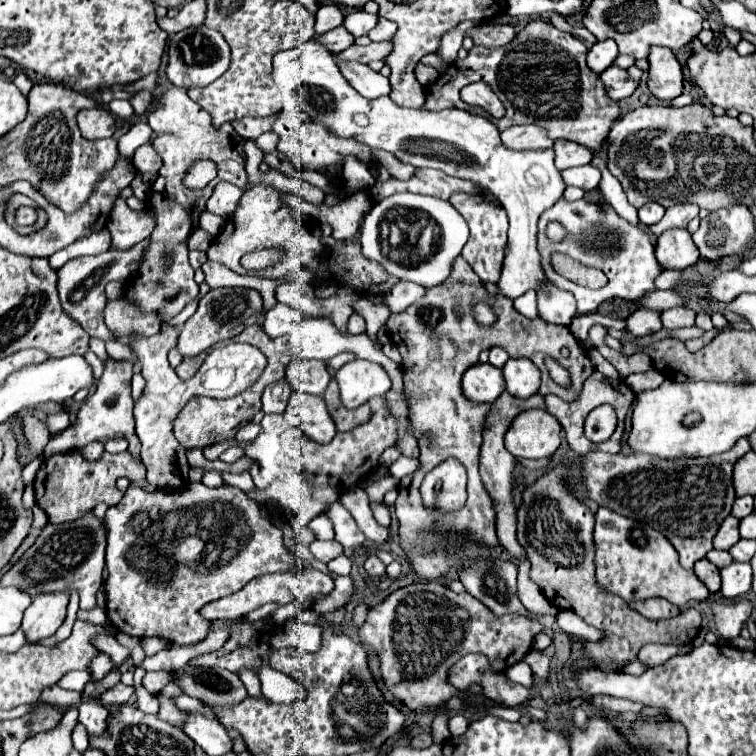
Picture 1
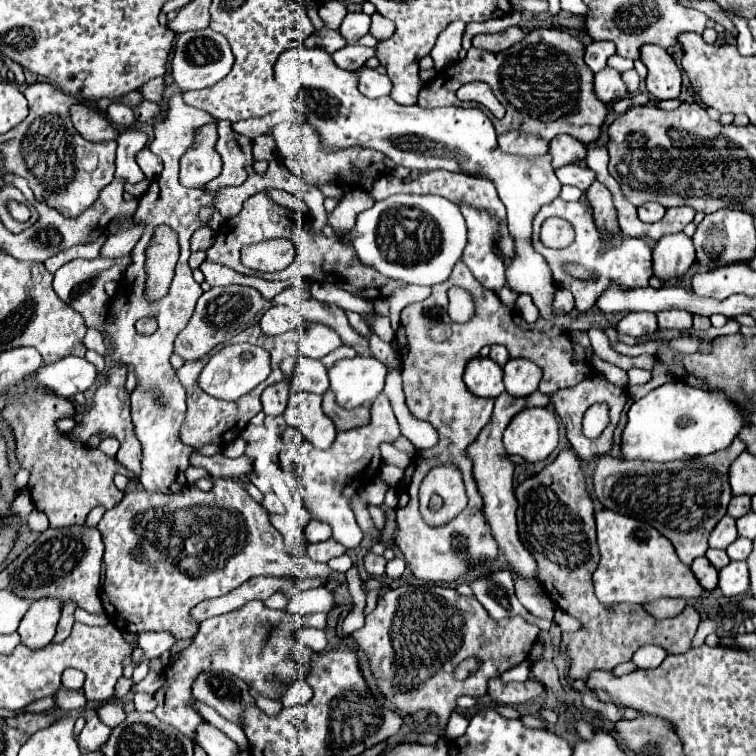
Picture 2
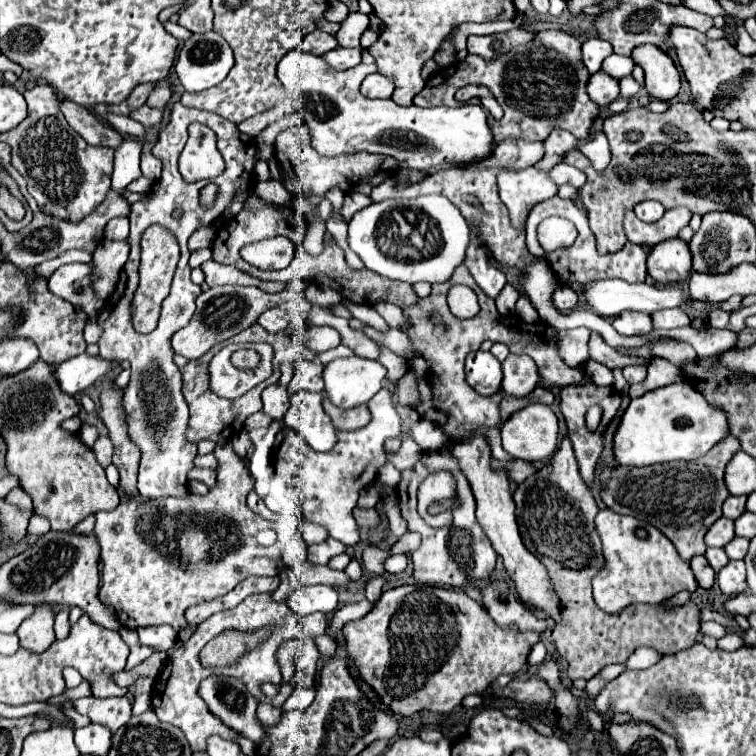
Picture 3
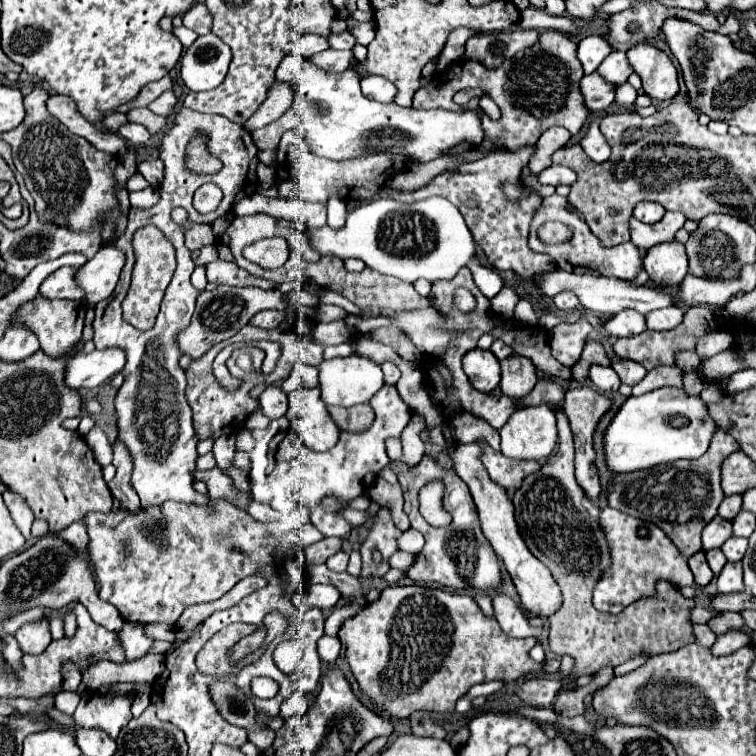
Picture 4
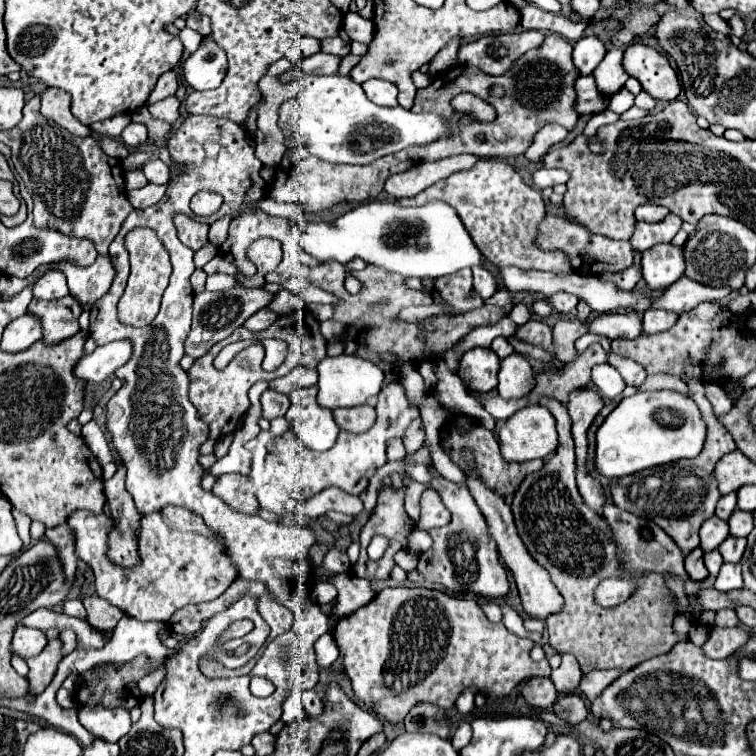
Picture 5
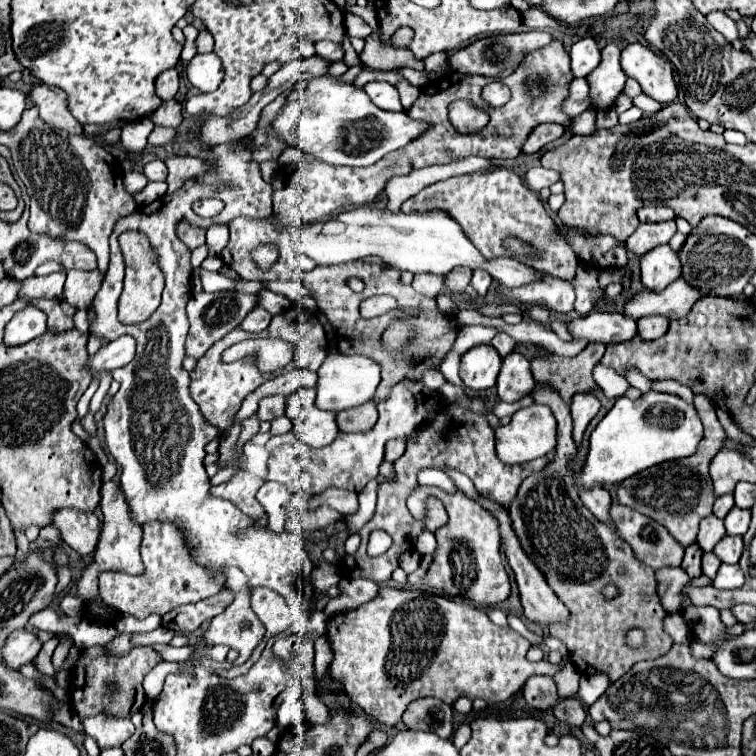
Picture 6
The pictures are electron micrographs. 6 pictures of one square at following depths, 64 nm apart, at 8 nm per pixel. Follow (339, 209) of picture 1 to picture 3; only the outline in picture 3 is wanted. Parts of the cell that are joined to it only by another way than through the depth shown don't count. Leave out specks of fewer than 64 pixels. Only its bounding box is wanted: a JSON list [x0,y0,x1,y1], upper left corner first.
[254,180,372,222]

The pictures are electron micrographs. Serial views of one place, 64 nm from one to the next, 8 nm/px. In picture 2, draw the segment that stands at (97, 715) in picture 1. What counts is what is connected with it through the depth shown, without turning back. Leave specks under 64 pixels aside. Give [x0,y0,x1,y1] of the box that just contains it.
[78,712,110,752]

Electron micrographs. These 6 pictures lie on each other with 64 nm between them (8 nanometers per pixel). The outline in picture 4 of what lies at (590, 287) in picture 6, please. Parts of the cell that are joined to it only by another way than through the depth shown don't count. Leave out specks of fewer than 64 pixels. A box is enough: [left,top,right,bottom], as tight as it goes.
[550,320,592,366]

